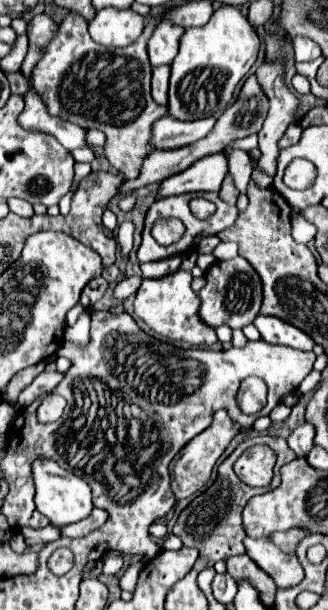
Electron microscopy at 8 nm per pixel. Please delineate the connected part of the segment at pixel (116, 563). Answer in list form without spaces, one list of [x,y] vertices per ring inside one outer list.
[[[106,558],[106,560],[104,560],[104,570],[102,570],[102,574],[114,576],[114,574],[120,574],[122,568],[124,568],[122,558]]]

